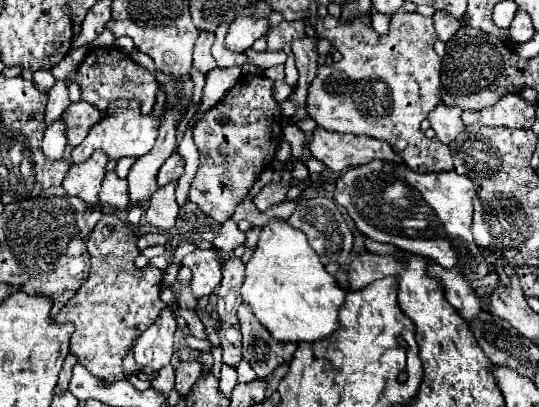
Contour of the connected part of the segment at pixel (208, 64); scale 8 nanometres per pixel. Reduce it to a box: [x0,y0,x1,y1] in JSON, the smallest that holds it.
[193,32,217,74]

